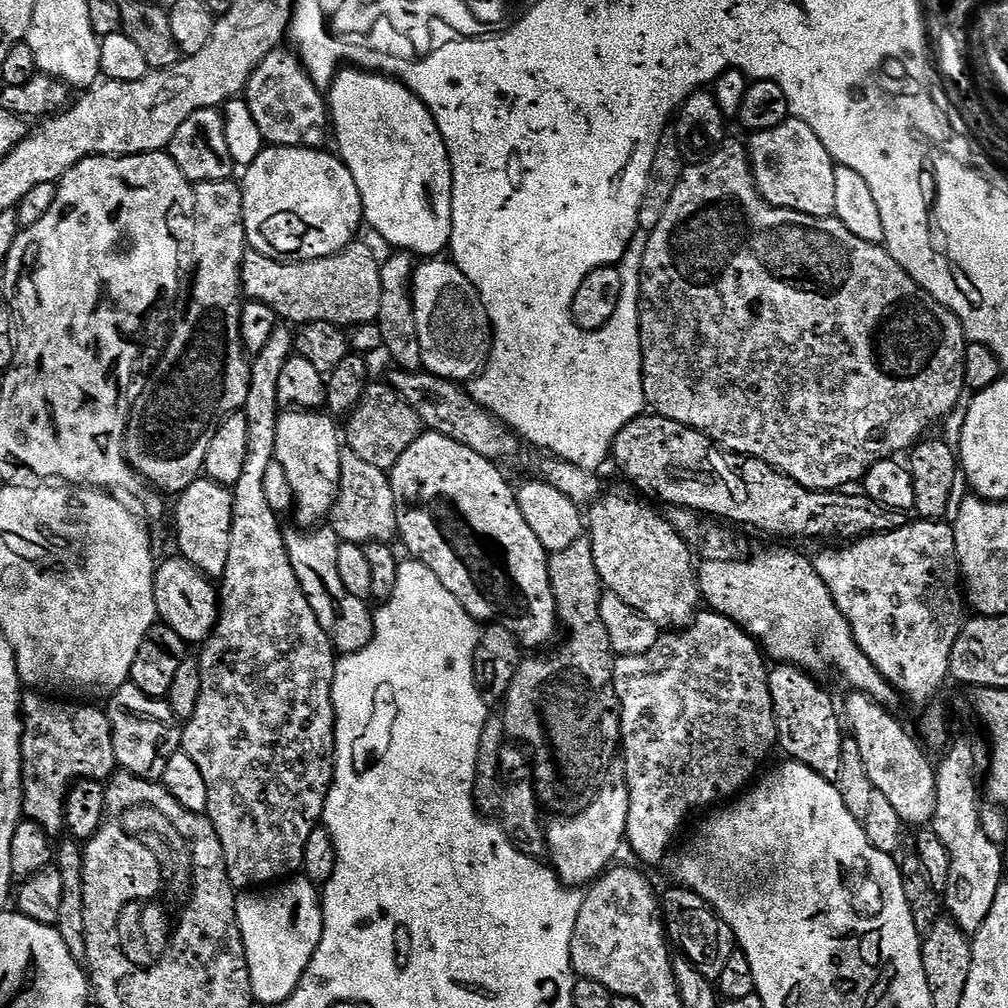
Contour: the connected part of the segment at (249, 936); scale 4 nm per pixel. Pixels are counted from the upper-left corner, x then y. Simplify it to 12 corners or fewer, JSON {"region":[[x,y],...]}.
{"region":[[303,874],[236,897],[252,994],[294,994],[324,929]]}

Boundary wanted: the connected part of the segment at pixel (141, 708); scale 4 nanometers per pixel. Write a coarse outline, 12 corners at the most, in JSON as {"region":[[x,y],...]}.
{"region":[[129,682],[106,711],[117,765],[159,781],[182,748],[167,699]]}

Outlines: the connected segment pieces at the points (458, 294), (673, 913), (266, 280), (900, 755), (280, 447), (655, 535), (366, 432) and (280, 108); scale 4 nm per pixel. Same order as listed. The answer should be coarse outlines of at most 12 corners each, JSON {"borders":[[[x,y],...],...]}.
{"borders":[[[444,258],[417,263],[412,305],[423,371],[484,371],[492,323]],[[692,889],[662,896],[671,943],[719,981],[738,945],[731,926]],[[244,253],[240,286],[292,326],[375,324],[381,261]],[[885,705],[842,712],[876,791],[903,824],[931,825],[936,768]],[[320,410],[277,418],[275,463],[286,470],[295,523],[331,517],[342,432]],[[627,487],[586,512],[602,585],[666,630],[702,600],[685,540]],[[369,383],[346,423],[347,451],[391,470],[422,431],[414,406]],[[295,51],[266,54],[242,93],[265,145],[318,148],[330,104]]]}

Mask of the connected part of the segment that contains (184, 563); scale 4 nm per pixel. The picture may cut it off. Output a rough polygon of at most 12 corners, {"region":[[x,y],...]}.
{"region":[[179,554],[159,561],[159,623],[203,645],[220,617],[217,585]]}

